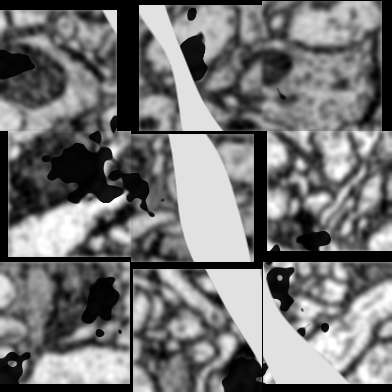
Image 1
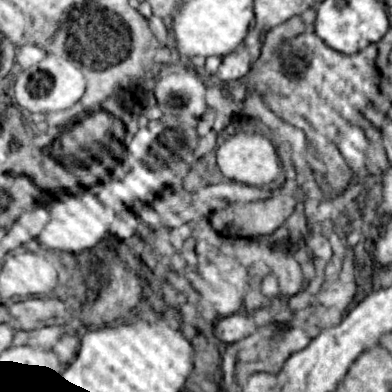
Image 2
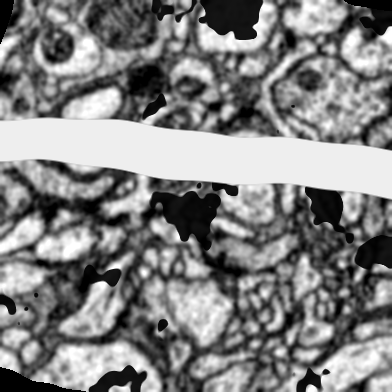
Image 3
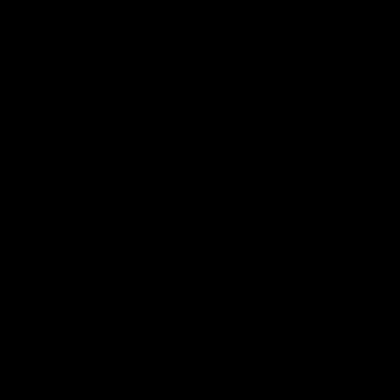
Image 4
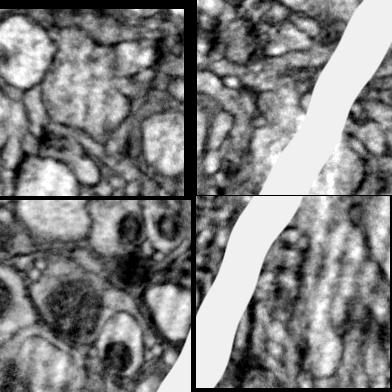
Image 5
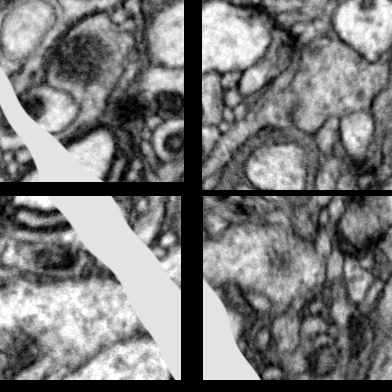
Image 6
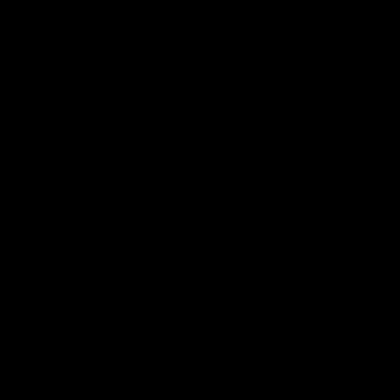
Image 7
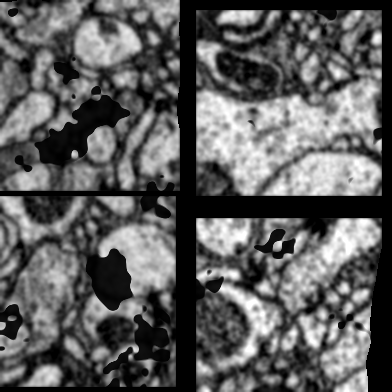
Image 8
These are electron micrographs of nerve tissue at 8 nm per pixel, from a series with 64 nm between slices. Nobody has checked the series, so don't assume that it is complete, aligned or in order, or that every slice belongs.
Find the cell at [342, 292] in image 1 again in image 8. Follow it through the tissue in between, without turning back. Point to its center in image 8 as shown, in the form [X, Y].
[313, 332]

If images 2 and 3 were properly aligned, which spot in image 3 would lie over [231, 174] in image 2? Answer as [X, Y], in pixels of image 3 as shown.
[230, 211]

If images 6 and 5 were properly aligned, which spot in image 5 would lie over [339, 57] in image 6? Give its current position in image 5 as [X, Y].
[57, 82]

